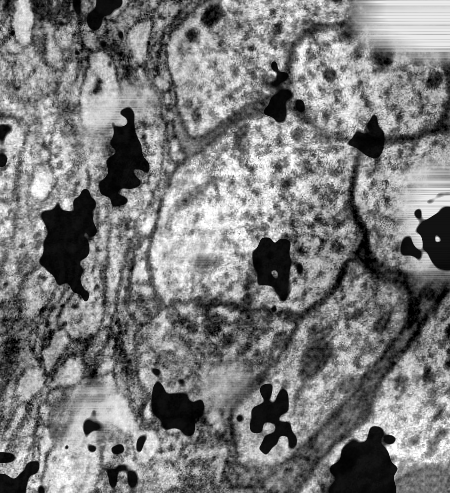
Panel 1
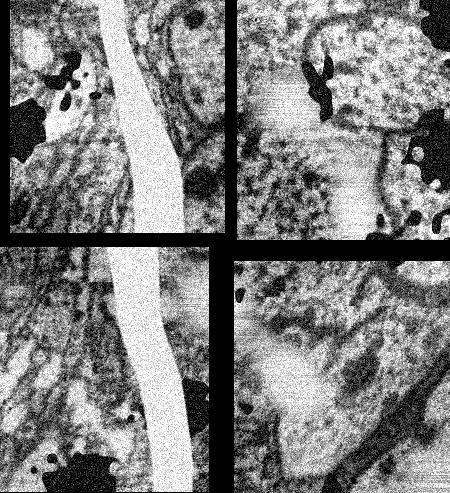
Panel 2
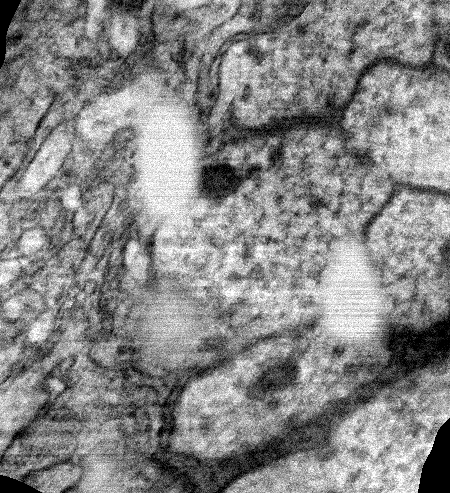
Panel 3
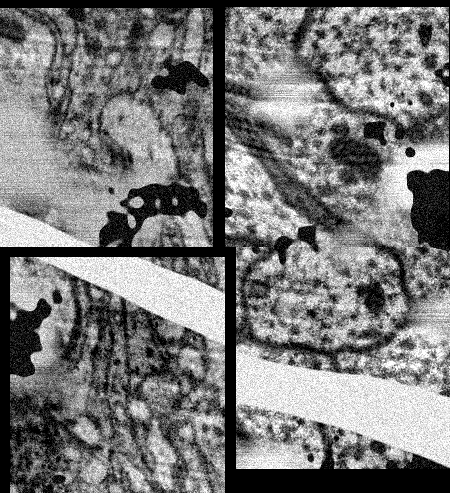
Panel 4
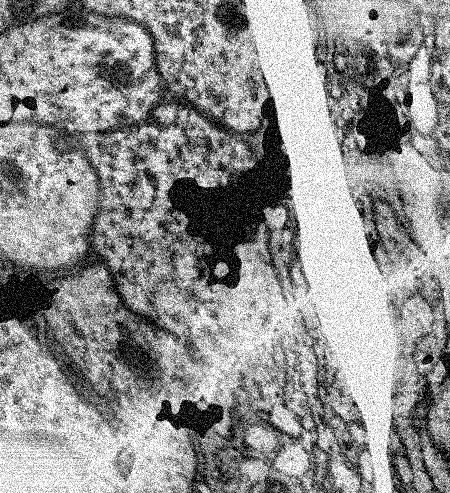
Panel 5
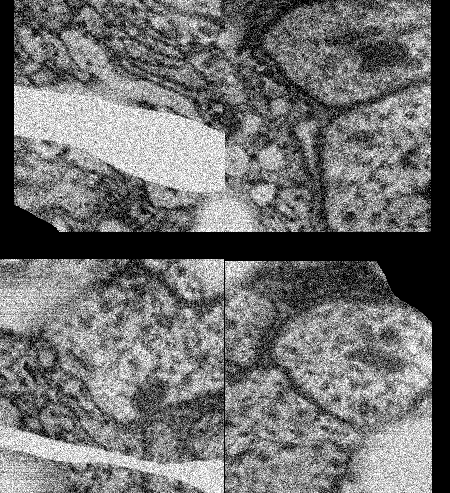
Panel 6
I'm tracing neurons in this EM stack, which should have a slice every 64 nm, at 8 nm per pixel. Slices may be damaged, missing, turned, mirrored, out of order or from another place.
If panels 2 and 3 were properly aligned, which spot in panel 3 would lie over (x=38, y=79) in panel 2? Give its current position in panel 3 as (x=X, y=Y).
(x=116, y=59)

